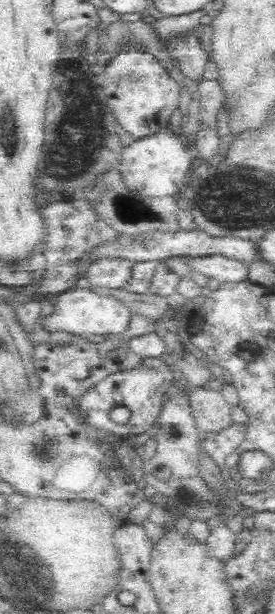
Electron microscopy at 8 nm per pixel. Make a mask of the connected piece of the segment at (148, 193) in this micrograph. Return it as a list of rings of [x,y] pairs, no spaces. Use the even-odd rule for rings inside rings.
[[[167,130],[145,138],[138,138],[128,147],[124,147],[116,167],[124,188],[142,199],[144,196],[149,198],[180,197],[186,184],[187,174],[193,164],[195,164],[193,152],[186,153],[175,131]]]

